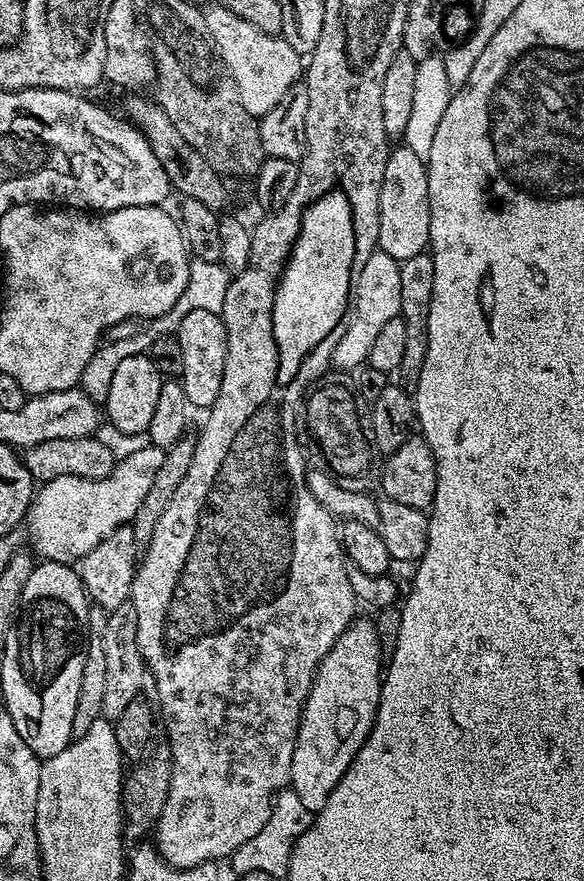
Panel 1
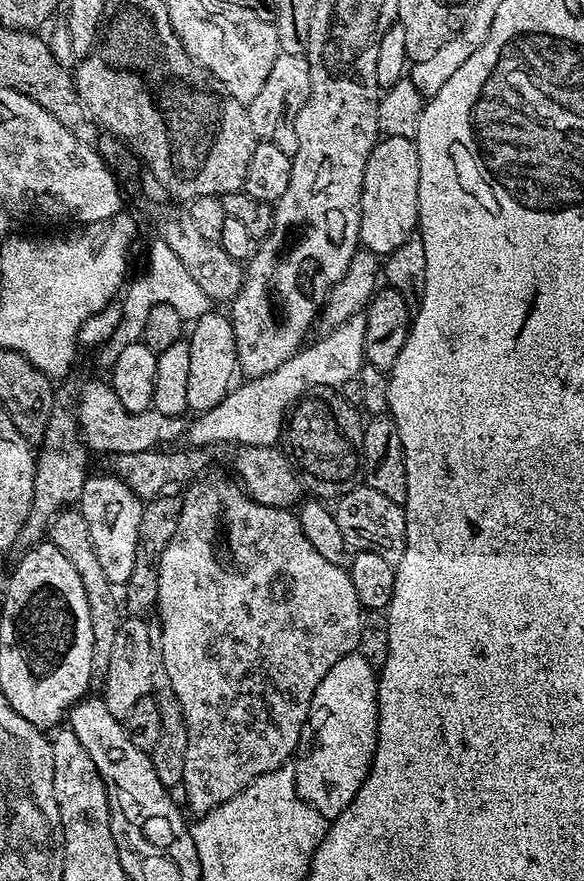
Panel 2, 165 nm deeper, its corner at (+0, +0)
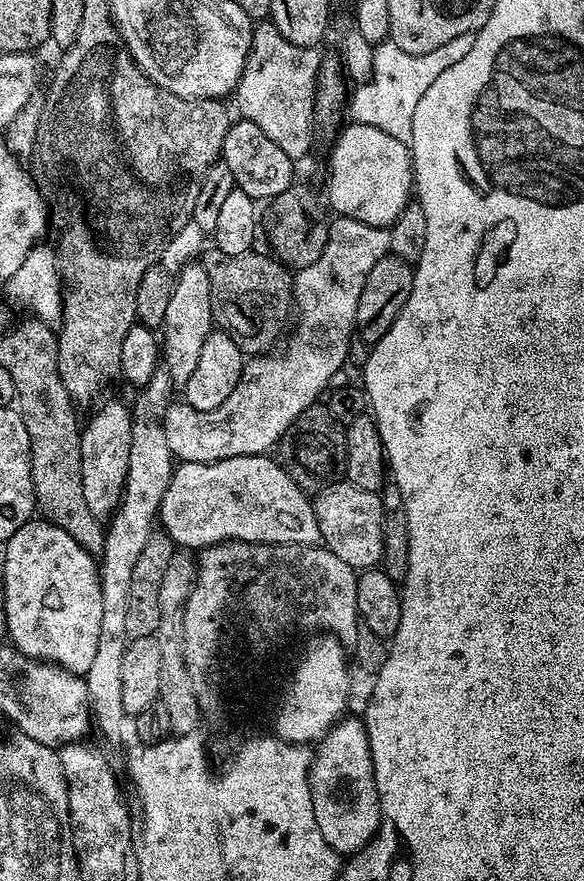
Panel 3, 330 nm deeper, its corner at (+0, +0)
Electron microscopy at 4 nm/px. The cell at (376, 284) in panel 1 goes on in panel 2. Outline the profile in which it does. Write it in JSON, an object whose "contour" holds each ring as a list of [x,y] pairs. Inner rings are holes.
{"contour":[[[364,314],[352,316],[346,322],[335,325],[329,336],[324,336],[314,344],[301,347],[289,360],[282,362],[278,370],[265,376],[245,379],[244,385],[233,387],[218,406],[199,413],[193,424],[186,428],[186,440],[193,448],[208,448],[212,444],[232,444],[231,446],[266,446],[273,447],[281,439],[285,423],[296,403],[311,388],[339,389],[348,379],[359,377],[360,368],[366,363],[364,359],[364,343],[366,342],[366,318]]]}

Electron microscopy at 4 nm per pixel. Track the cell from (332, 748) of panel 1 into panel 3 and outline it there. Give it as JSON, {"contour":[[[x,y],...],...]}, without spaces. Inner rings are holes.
{"contour":[[[360,718],[348,719],[341,719],[339,725],[331,728],[315,745],[314,759],[312,765],[308,767],[308,785],[314,814],[318,818],[318,830],[322,830],[322,838],[326,838],[332,849],[344,858],[356,855],[366,842],[373,839],[374,834],[379,833],[382,819],[378,786],[372,779],[372,755],[370,746],[366,743],[364,721]]]}

